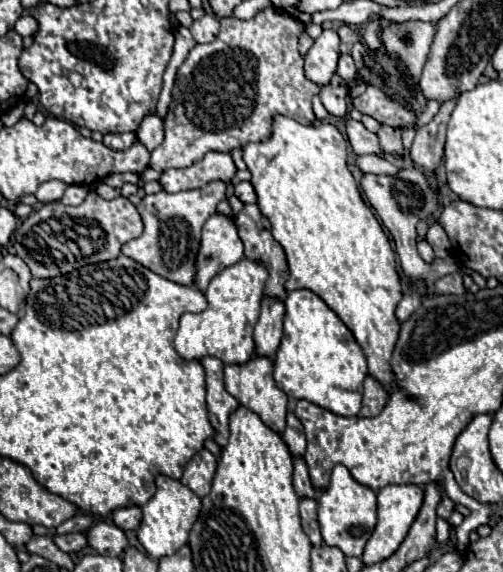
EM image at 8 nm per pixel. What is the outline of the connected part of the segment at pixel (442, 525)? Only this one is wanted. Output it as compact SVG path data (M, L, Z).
M437 520L437 534L435 534L435 542L443 544L451 540L451 524L449 520Z

